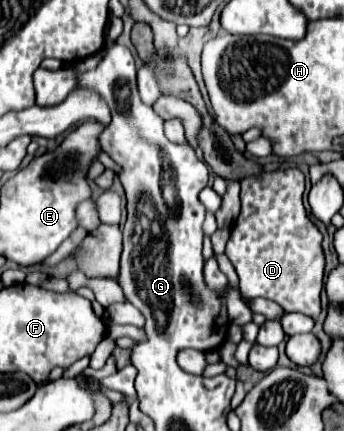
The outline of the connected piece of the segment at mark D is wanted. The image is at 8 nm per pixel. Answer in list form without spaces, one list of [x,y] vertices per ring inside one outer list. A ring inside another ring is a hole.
[[[297,167],[265,173],[261,177],[243,179],[241,181],[241,215],[233,225],[225,255],[229,257],[229,261],[233,263],[239,275],[241,295],[245,295],[247,299],[265,297],[279,303],[289,313],[299,311],[317,319],[321,313],[321,289],[323,289],[323,267],[325,267],[325,257],[321,249],[323,237],[305,213],[305,207],[301,201],[303,191],[305,191],[305,175]]]

